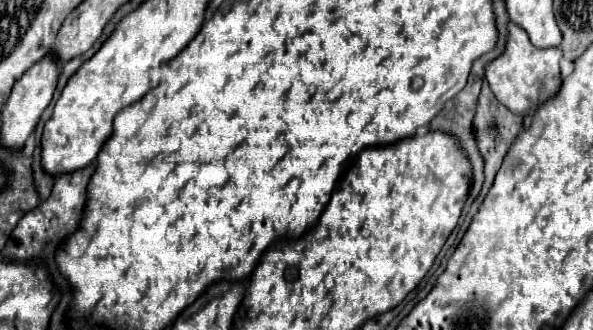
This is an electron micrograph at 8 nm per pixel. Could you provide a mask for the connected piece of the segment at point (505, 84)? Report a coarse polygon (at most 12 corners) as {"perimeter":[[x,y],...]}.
{"perimeter":[[508,22],[506,50],[484,76],[526,114],[560,90],[562,50],[532,46]]}

